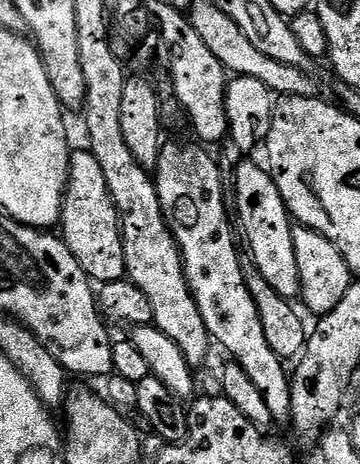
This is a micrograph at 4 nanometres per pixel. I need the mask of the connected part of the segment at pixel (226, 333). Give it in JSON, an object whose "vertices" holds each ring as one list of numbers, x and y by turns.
{"vertices":[[165,141,160,147,160,155,154,167,154,181,164,219,173,238,176,239,176,247,180,249,180,259,184,261,184,275,188,287,198,304,198,312,202,312,202,320,206,324,211,341,215,345,217,342,229,354,228,358,242,367,258,388,258,392,263,394,273,423,286,426,291,423,291,381,288,372,284,370,285,363,270,348,270,344,266,344,262,320,258,320,258,308,254,308,254,300,246,288,246,280,242,280,241,251,236,250,236,242,232,239,232,226,228,223,228,210,224,207,224,182,220,179,220,170,206,151,199,150,204,148,196,146,187,146,184,142]]}

